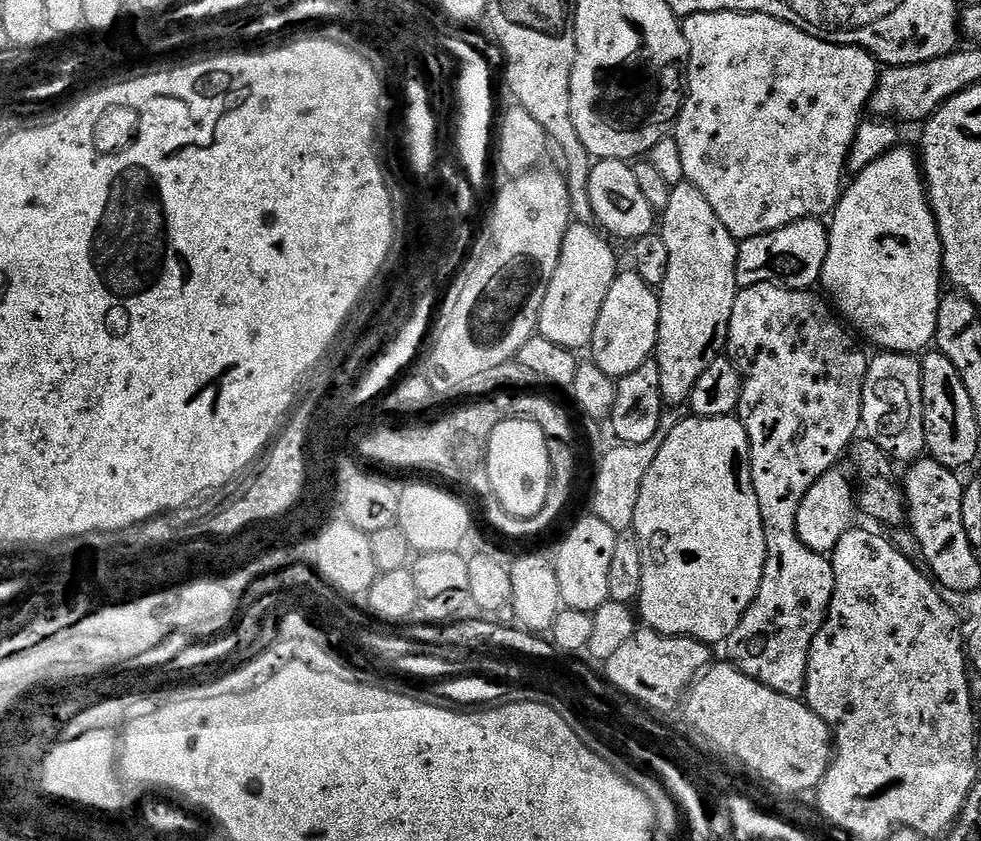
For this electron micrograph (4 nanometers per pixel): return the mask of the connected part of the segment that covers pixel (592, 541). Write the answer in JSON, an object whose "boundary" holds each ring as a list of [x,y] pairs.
{"boundary":[[[587,514],[569,530],[554,555],[560,602],[564,608],[593,613],[607,602],[610,594],[610,561],[614,558],[617,532],[593,514]]]}

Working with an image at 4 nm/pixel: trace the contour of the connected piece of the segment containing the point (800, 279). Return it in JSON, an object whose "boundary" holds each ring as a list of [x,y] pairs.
{"boundary":[[[809,218],[739,241],[737,285],[745,289],[759,284],[782,284],[797,290],[808,290],[819,285],[822,266],[828,253],[828,229],[829,225],[823,219]]]}

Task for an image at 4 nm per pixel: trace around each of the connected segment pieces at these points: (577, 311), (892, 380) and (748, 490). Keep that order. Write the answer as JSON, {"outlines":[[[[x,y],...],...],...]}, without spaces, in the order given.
{"outlines":[[[[573,222],[568,225],[558,270],[554,270],[554,278],[550,278],[550,286],[546,290],[546,298],[542,302],[539,335],[550,338],[550,342],[558,342],[558,346],[573,350],[587,349],[591,345],[594,338],[594,326],[598,326],[598,314],[602,314],[602,302],[606,302],[606,294],[618,274],[616,252],[607,242],[609,243],[592,224]]],[[[881,351],[880,356],[872,356],[868,362],[868,373],[864,376],[864,405],[862,406],[862,432],[874,441],[893,461],[915,462],[925,455],[924,447],[924,399],[922,398],[922,378],[920,360],[906,352]]],[[[697,416],[687,418],[681,424],[667,429],[661,449],[657,451],[646,478],[642,481],[641,494],[638,495],[637,510],[634,511],[631,531],[640,543],[642,550],[642,590],[638,601],[638,616],[647,627],[653,628],[664,636],[689,636],[691,640],[700,640],[706,645],[723,645],[738,630],[738,622],[746,614],[746,610],[754,602],[760,589],[762,574],[766,566],[766,534],[762,522],[762,510],[758,510],[758,494],[754,494],[752,481],[752,461],[748,454],[748,435],[742,422],[735,416],[719,416],[706,418]]]]}

